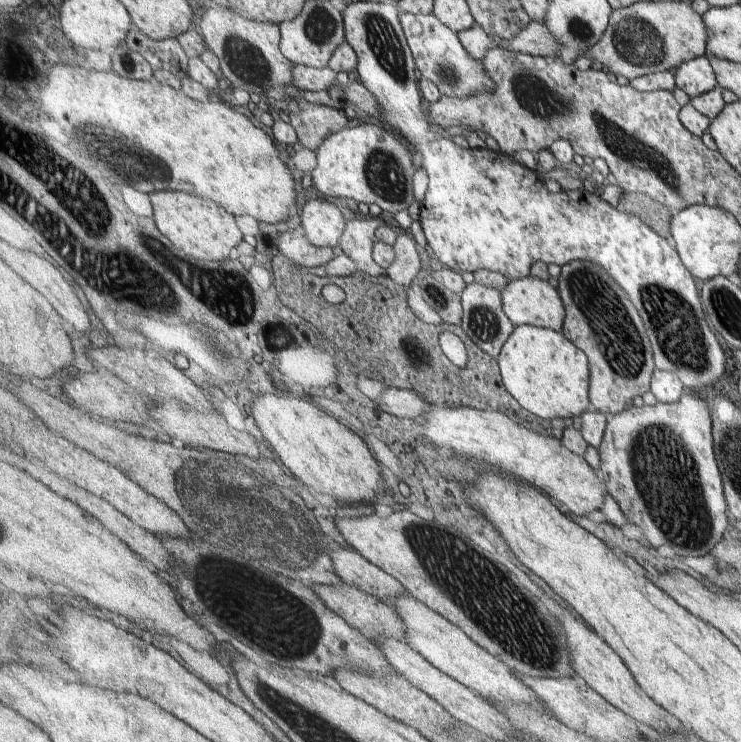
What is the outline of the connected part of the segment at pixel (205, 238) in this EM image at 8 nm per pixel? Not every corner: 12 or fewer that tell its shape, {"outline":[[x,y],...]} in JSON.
{"outline":[[153,194],[159,230],[189,256],[227,260],[243,240],[209,198]]}

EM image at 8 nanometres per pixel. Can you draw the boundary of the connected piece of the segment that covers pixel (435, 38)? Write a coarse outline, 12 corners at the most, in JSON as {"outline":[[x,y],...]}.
{"outline":[[434,12],[400,18],[442,96],[497,92],[484,60]]}

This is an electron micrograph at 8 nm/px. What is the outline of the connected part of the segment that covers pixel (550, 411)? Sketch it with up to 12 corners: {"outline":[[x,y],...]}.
{"outline":[[516,326],[497,361],[537,416],[591,408],[592,364],[562,331]]}

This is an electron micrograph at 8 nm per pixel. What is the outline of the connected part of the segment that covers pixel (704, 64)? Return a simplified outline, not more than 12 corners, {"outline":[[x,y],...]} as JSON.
{"outline":[[709,57],[675,70],[676,83],[691,98],[719,86]]}

